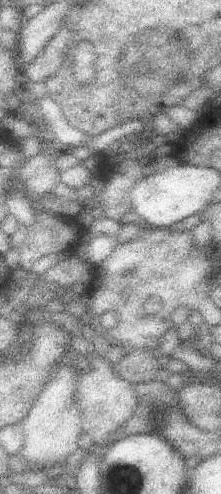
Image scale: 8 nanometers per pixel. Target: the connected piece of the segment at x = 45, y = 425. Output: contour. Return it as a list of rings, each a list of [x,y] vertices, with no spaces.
[[[61,366],[55,378],[51,378],[37,398],[35,406],[31,408],[29,416],[21,422],[25,432],[25,444],[21,450],[21,456],[29,462],[31,468],[51,468],[53,464],[67,462],[69,456],[79,448],[79,436],[81,436],[81,412],[73,400],[77,384],[77,374],[71,366]]]

